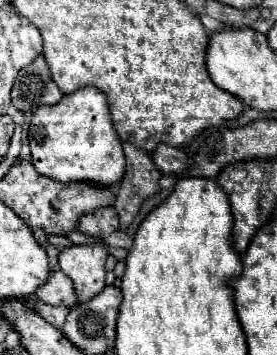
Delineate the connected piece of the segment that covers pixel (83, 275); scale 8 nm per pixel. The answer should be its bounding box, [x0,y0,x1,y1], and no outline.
[58,244,108,304]

